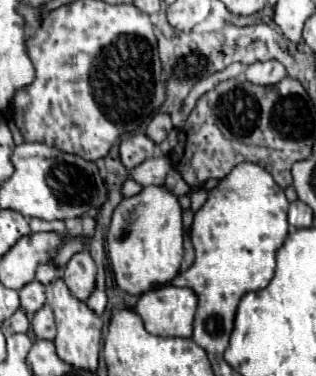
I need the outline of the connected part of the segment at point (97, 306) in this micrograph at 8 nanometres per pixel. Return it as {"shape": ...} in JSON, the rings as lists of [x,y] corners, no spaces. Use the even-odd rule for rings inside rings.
{"shape":[[[96,289],[96,291],[90,295],[90,299],[86,301],[86,305],[88,305],[94,313],[102,315],[102,313],[104,313],[104,307],[106,307],[106,293],[100,291],[100,289]]]}

